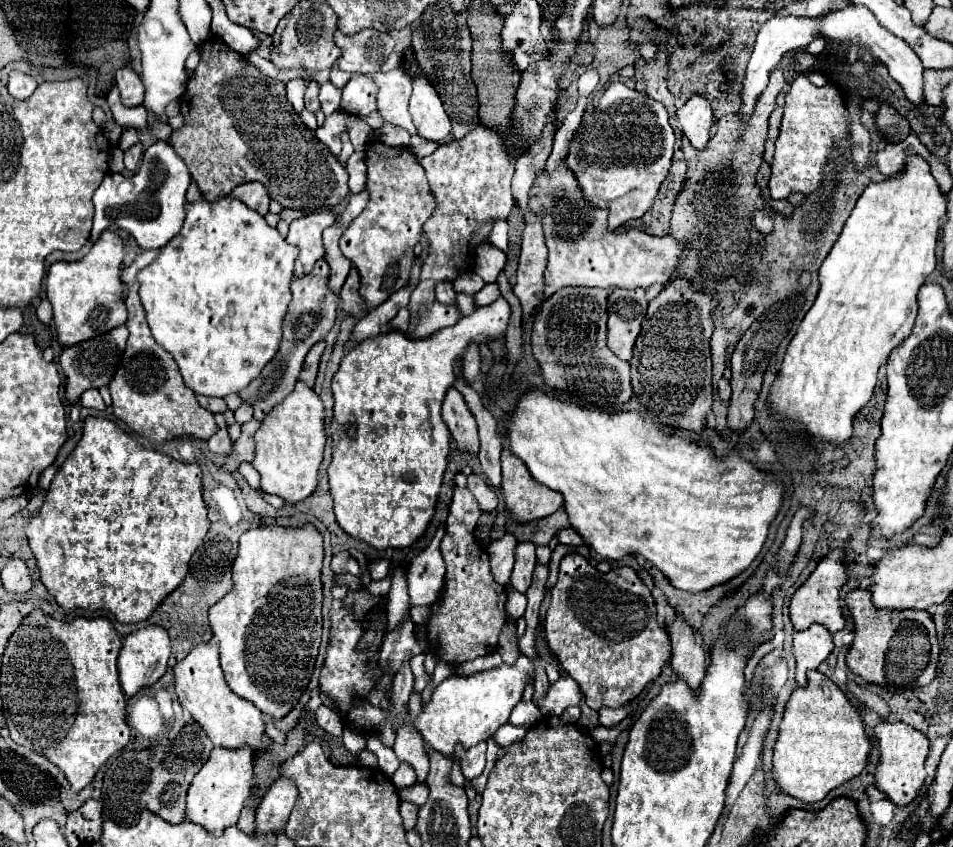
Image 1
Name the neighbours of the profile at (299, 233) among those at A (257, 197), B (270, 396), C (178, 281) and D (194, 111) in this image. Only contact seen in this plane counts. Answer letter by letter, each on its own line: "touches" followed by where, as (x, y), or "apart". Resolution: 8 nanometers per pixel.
A: apart
B: touches (311, 269)
C: touches (296, 256)
D: touches (322, 209)

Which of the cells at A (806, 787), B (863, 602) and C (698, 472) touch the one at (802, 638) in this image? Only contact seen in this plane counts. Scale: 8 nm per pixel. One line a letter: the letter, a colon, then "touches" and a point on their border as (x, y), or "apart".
A: touches (806, 677)
B: apart
C: apart

